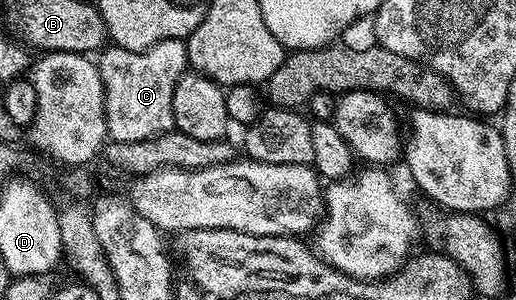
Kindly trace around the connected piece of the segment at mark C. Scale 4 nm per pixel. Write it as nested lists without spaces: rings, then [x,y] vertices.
[[[182,39],[163,40],[140,52],[109,44],[100,51],[96,64],[105,89],[105,119],[112,141],[147,140],[174,129],[175,84],[189,66]]]

